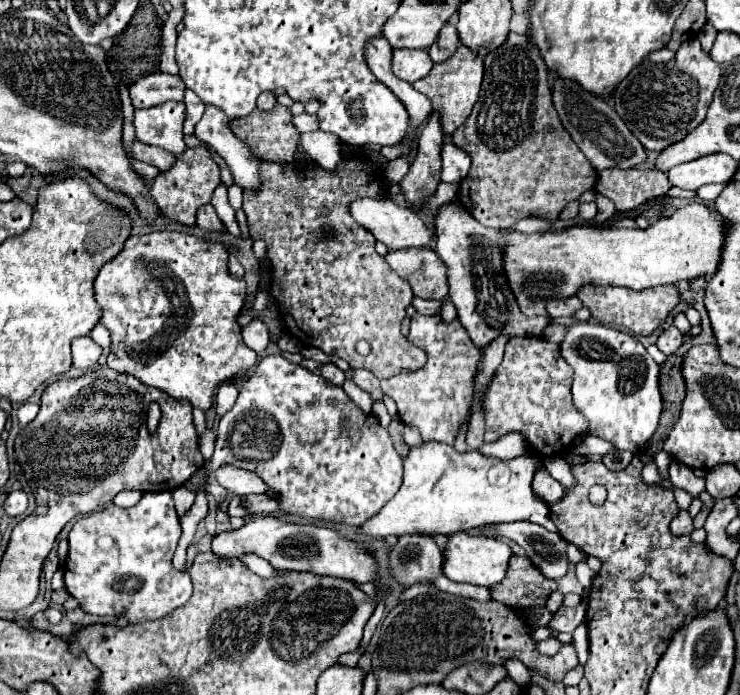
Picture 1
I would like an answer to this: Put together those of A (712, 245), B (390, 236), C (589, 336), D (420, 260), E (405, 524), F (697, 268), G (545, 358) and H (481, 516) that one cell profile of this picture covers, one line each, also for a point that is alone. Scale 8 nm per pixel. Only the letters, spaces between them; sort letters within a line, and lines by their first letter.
A F
B
C
D
E H
G

